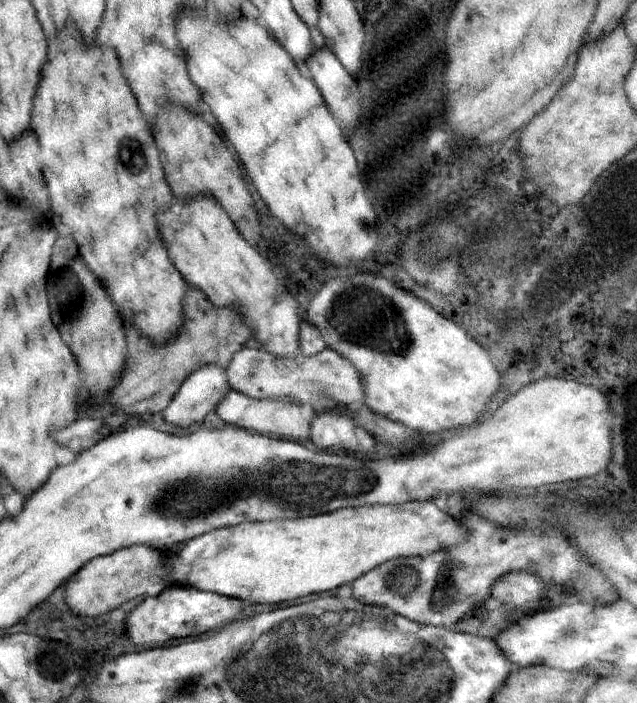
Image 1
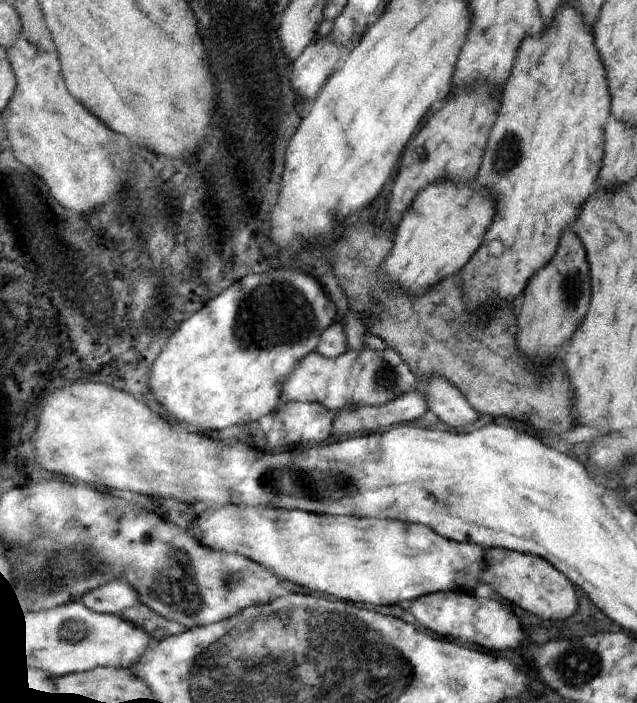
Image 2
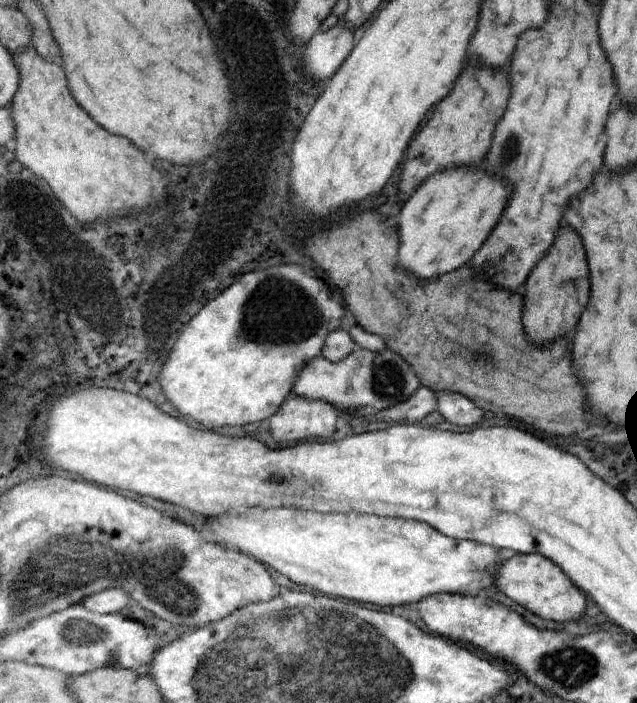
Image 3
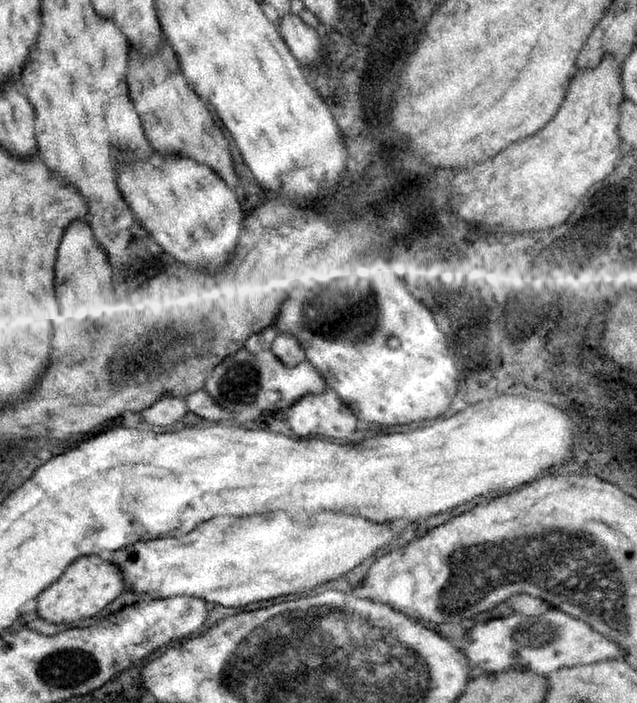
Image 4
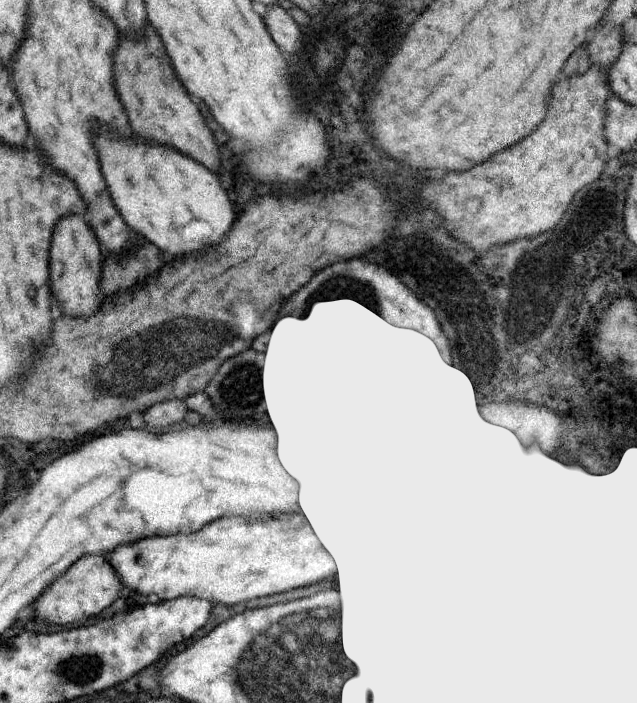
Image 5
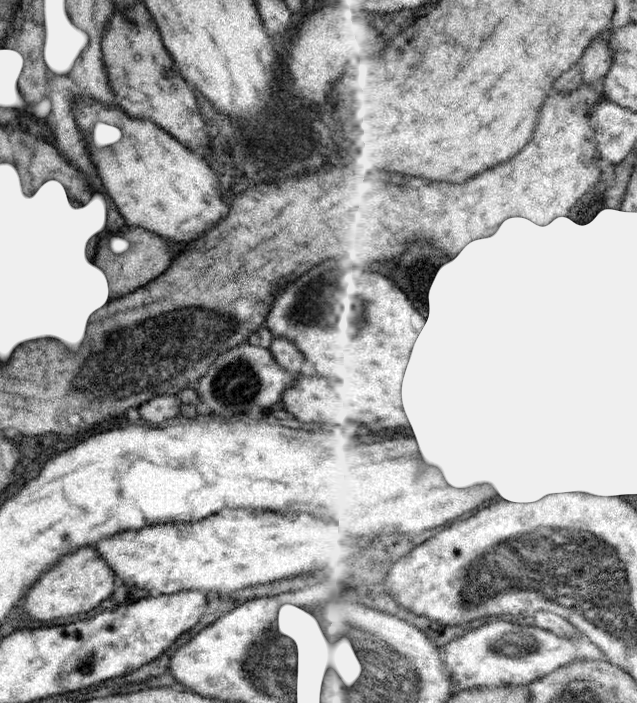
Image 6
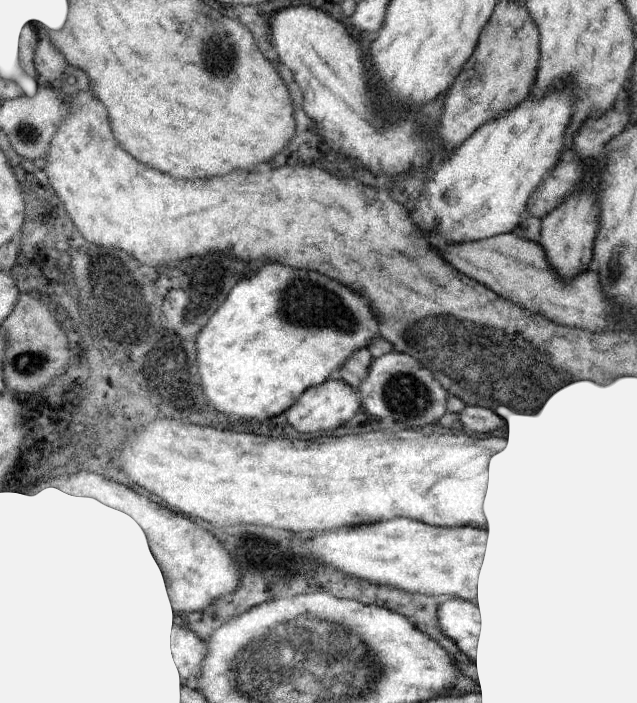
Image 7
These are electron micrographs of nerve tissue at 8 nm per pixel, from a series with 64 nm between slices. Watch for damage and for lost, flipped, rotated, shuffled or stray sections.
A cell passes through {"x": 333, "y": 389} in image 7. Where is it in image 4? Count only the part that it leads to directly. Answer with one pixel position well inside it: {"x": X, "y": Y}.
{"x": 321, "y": 416}

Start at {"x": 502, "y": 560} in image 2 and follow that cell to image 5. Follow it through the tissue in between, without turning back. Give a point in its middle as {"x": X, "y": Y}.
{"x": 89, "y": 586}

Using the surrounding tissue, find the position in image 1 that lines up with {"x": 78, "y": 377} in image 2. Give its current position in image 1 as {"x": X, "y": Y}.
{"x": 558, "y": 377}

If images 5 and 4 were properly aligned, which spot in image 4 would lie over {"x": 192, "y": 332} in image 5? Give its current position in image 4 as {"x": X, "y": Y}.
{"x": 185, "y": 331}

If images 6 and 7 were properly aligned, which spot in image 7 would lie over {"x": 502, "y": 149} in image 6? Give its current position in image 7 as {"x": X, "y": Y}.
{"x": 134, "y": 141}

